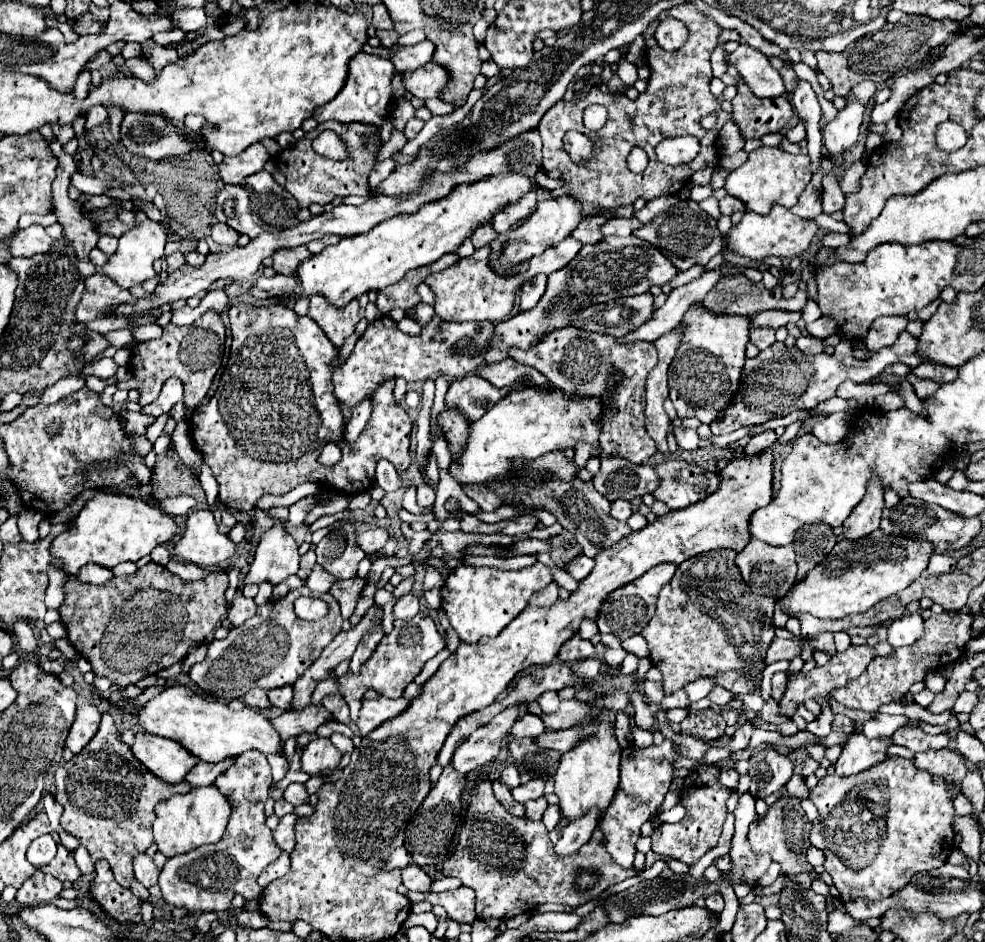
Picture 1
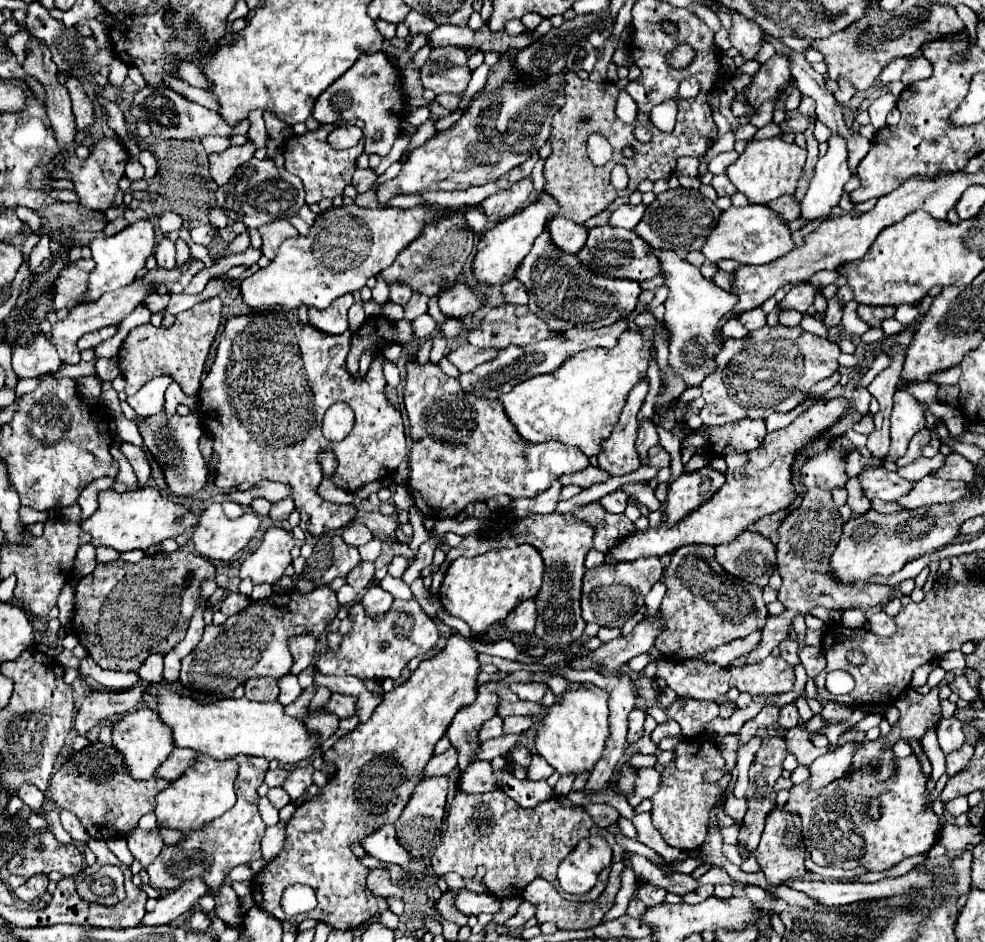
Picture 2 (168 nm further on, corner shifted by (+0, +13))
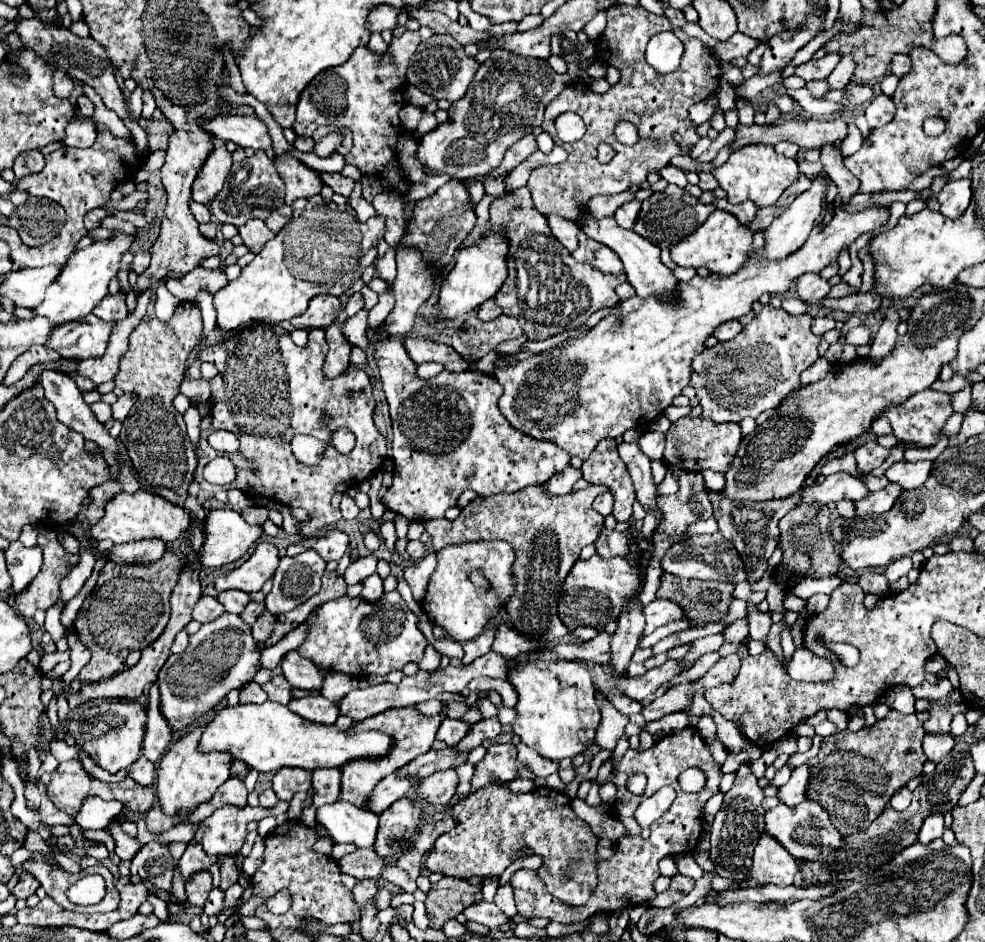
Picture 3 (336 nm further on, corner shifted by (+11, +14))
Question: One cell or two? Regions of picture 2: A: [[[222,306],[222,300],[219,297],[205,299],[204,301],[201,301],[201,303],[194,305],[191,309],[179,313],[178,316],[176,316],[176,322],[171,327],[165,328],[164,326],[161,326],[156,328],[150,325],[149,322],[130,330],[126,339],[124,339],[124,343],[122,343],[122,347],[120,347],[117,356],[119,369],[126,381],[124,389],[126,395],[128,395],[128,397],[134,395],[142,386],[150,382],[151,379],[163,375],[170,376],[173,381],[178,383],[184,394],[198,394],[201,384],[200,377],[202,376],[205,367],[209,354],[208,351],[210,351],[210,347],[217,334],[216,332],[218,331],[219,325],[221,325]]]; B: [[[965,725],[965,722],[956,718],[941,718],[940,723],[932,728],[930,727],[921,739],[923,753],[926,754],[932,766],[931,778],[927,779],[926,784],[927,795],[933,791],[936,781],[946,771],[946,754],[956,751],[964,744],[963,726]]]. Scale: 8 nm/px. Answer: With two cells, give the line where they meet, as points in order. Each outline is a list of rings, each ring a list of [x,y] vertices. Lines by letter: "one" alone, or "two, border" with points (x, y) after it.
A: one
B: two, border (937, 725), (935, 727), (936, 739), (945, 754)

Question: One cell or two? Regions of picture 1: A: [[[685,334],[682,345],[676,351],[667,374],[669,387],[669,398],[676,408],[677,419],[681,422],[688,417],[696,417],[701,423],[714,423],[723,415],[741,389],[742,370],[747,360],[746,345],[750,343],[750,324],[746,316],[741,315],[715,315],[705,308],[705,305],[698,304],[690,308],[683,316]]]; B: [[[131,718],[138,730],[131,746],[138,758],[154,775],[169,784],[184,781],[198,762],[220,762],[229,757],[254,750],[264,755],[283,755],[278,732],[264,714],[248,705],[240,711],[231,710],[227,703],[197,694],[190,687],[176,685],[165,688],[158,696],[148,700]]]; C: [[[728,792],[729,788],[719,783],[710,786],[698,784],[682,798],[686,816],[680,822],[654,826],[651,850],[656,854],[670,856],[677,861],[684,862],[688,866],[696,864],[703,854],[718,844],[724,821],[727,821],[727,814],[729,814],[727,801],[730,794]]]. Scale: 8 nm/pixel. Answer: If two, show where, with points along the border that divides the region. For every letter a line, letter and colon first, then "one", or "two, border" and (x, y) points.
A: one
B: two, border (138, 730), (175, 739), (200, 761)
C: one

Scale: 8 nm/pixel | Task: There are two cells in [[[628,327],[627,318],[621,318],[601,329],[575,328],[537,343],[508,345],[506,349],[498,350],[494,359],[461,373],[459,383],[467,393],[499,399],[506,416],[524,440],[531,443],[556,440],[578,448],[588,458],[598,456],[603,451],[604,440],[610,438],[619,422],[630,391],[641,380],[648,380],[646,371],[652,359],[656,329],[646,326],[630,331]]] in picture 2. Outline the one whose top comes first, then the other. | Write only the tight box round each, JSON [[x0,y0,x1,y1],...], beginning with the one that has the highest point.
[[459,318,629,399],[499,327,655,458]]

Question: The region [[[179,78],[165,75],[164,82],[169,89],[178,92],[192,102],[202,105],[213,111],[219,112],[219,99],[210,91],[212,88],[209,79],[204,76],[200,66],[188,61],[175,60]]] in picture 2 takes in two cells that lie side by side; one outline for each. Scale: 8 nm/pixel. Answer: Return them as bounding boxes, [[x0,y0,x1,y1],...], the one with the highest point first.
[[175,60,212,90],[164,75,219,112]]

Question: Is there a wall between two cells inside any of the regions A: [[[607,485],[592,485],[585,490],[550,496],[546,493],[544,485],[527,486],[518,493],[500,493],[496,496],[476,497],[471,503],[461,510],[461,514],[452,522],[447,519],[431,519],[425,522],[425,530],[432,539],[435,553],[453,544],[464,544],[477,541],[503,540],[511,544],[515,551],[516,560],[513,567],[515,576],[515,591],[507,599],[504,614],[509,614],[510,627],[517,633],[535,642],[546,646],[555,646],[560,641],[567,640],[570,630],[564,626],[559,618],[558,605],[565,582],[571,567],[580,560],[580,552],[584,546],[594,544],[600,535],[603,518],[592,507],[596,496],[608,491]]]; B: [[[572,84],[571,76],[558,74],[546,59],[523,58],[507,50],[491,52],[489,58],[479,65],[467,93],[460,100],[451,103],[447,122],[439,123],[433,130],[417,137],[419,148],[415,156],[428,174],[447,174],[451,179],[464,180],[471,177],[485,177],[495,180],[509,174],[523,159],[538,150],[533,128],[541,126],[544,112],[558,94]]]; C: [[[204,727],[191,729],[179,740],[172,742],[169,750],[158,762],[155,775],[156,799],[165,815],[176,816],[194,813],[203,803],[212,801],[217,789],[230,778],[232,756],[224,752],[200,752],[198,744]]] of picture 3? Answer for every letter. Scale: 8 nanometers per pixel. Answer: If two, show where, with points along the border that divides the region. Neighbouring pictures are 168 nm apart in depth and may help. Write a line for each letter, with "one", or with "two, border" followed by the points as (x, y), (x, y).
A: one
B: two, border (531, 134), (529, 133), (519, 138), (504, 153), (499, 164), (483, 176)
C: one

